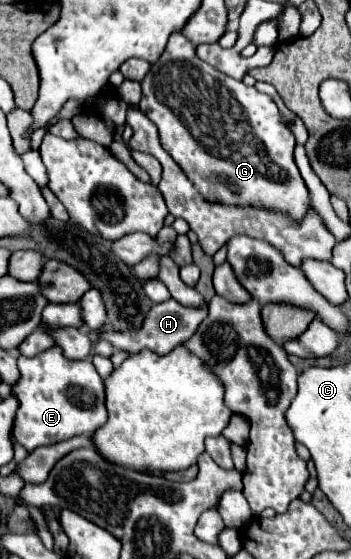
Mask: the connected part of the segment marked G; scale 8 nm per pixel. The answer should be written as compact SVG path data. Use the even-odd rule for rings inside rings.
M181 29L171 33L165 53L151 65L141 85L143 99L139 111L157 125L163 149L179 163L203 199L285 213L293 221L301 221L307 211L313 209L309 189L293 161L295 137L291 129L287 129L275 101L255 87L247 87L243 81L235 81L201 61L195 55L195 45L183 37Z

